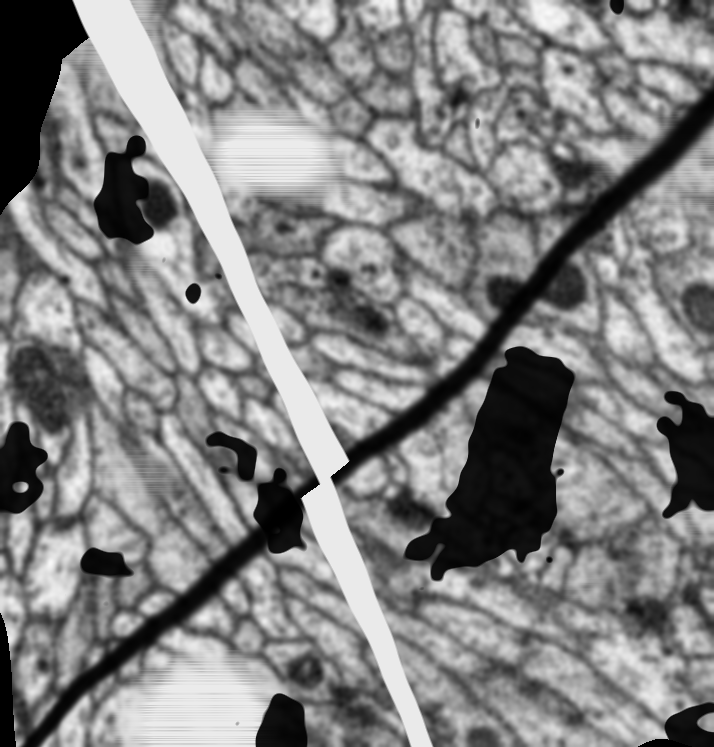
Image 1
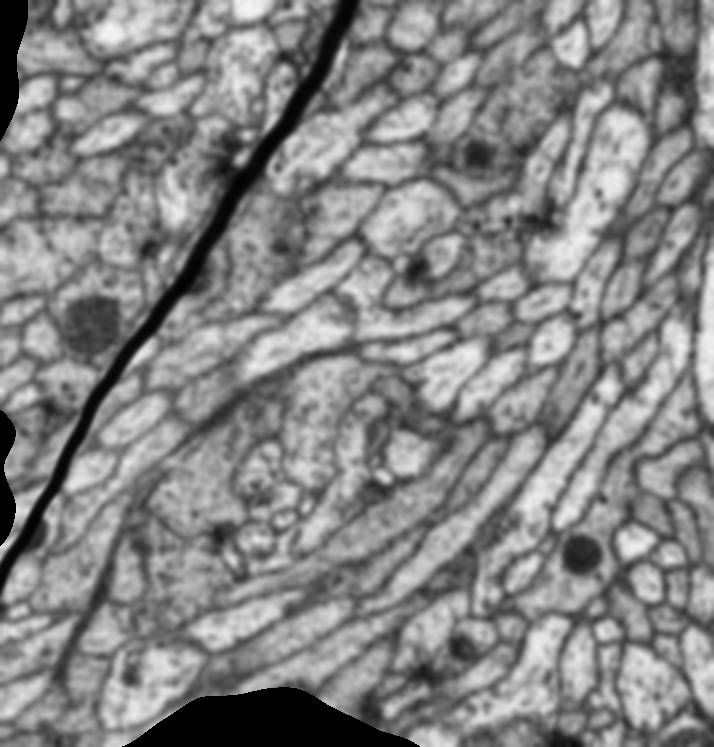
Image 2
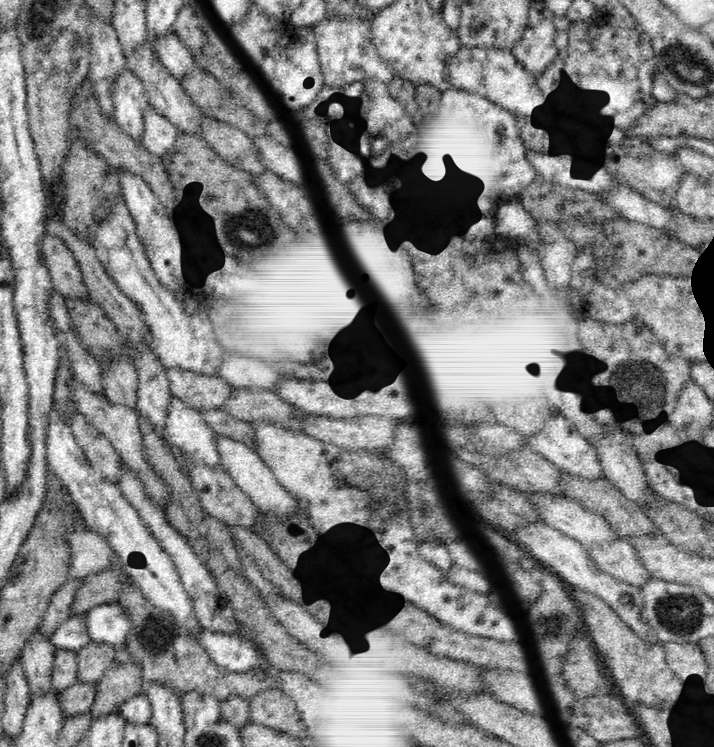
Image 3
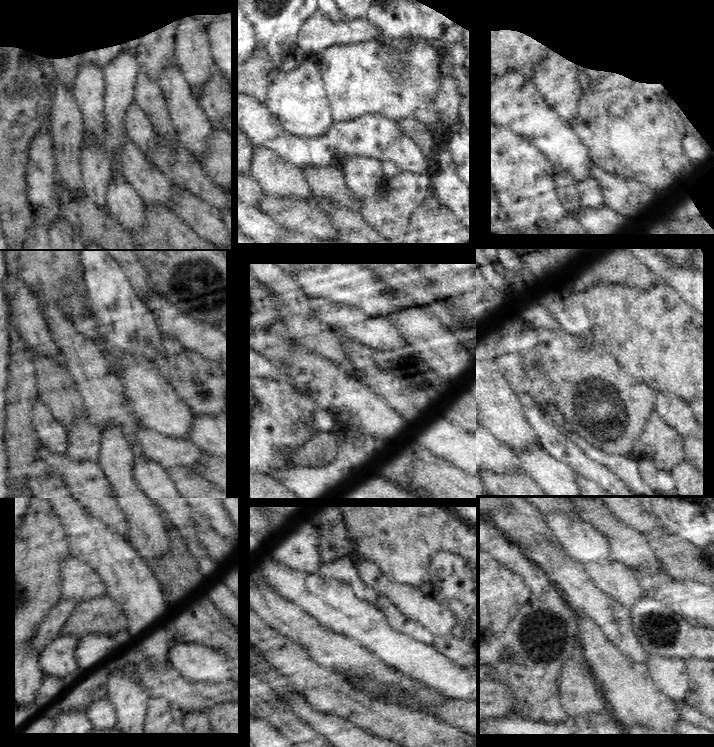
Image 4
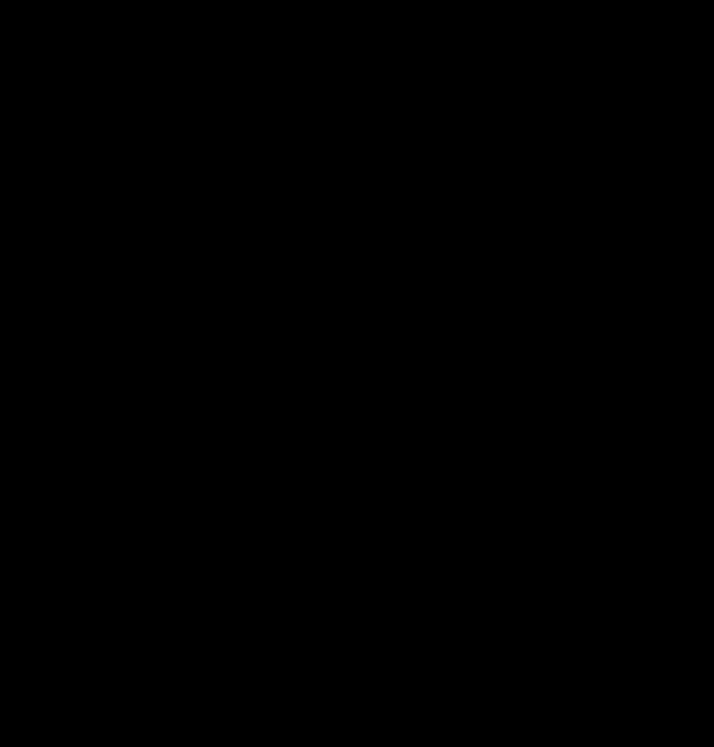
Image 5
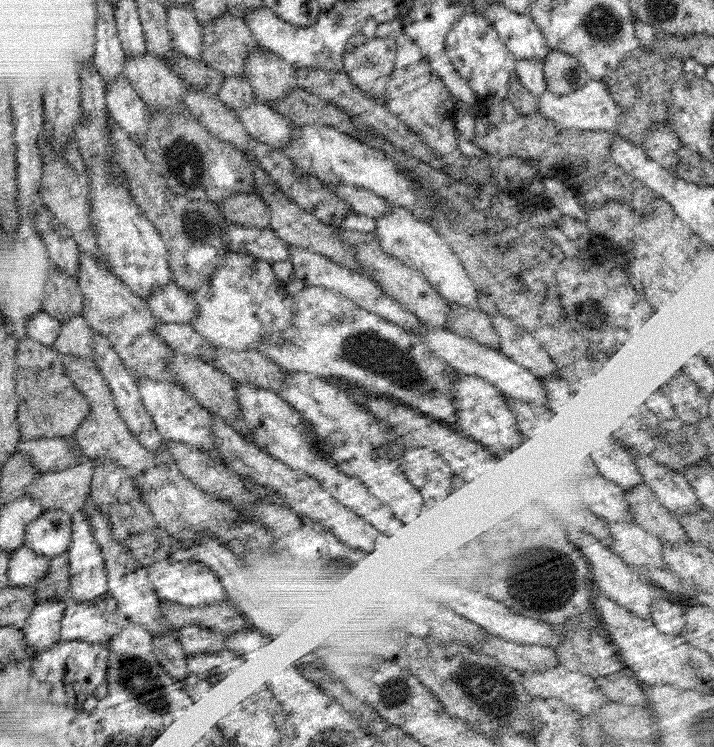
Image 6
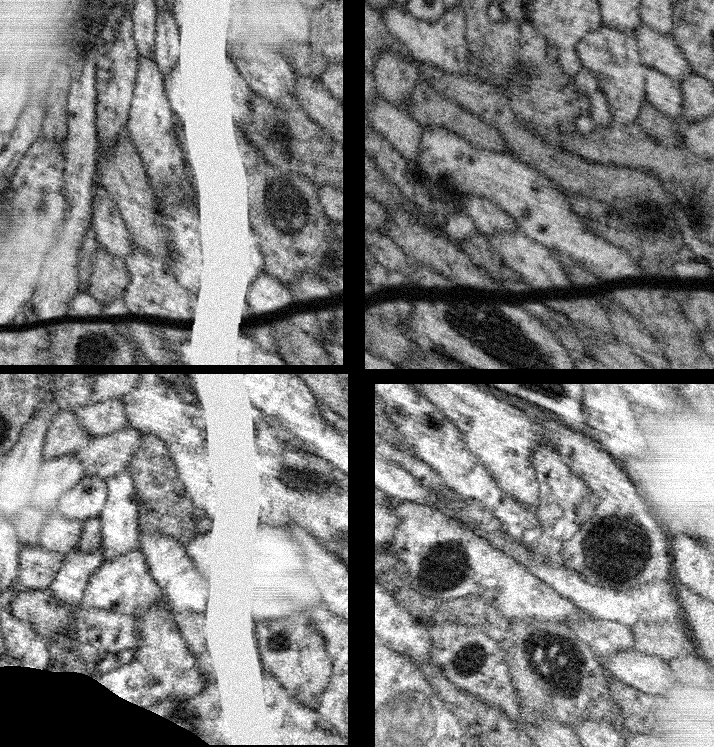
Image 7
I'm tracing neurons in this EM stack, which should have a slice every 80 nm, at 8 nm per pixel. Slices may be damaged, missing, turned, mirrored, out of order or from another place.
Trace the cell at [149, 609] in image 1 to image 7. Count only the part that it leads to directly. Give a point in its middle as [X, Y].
[86, 502]

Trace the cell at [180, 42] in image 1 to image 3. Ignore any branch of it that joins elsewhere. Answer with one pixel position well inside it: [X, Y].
[130, 102]

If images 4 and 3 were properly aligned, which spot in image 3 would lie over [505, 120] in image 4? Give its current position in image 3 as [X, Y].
[476, 86]

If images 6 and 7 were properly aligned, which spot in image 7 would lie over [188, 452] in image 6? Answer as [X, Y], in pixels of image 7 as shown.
[274, 414]

